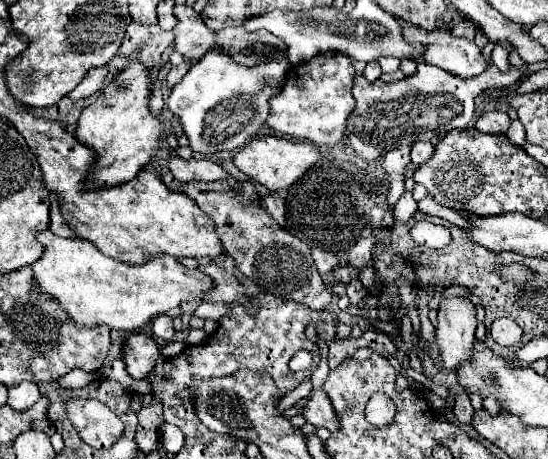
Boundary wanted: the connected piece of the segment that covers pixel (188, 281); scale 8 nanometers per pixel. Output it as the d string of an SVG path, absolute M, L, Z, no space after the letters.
M49 229L41 232L41 243L47 250L43 258L33 264L33 292L57 300L75 324L87 328L107 324L111 330L133 332L183 302L203 298L203 294L215 286L201 270L189 270L167 254L155 254L145 264L133 266L101 254L87 240L61 238Z

